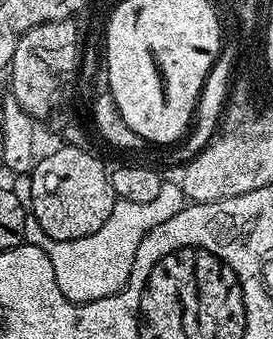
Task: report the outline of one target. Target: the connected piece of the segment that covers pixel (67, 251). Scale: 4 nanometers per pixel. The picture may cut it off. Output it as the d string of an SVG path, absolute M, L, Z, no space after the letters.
M165 182L161 186L161 194L157 194L153 202L125 202L116 199L113 214L109 214L105 226L101 226L97 234L89 234L85 238L49 238L45 230L41 230L37 218L28 214L25 218L25 241L49 254L51 272L64 298L74 304L84 304L121 292L133 270L133 258L137 258L137 246L141 246L141 238L145 238L153 226L161 226L161 222L173 218L173 214L177 214L184 206L182 187L178 183Z

